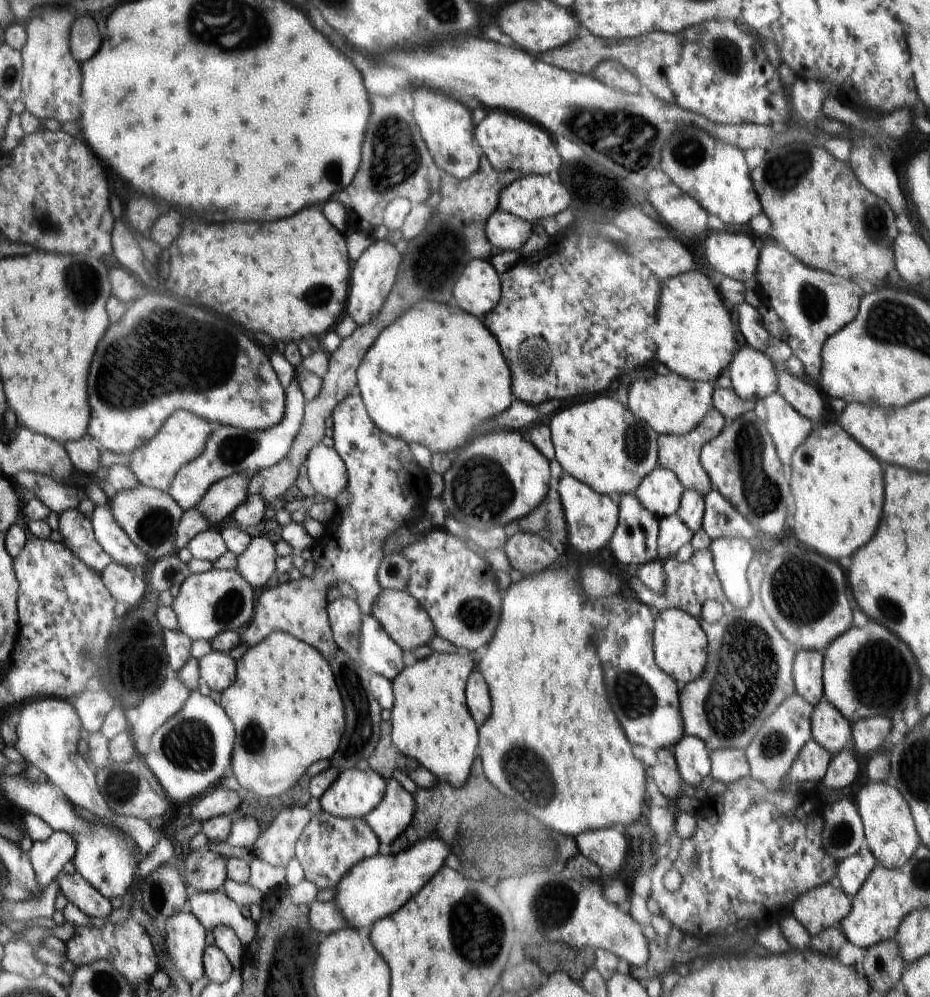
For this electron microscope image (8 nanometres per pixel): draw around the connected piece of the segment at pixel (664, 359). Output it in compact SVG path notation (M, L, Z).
M694 270L662 280L656 328L654 344L658 348L655 360L664 364L670 373L693 381L716 384L716 378L728 371L728 364L733 363L734 354L738 351L730 312L724 308L710 280Z

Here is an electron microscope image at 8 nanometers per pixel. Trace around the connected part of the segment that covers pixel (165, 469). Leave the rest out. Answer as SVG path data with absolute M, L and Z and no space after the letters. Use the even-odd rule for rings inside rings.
M176 410L152 440L146 442L142 448L130 452L128 466L132 474L138 478L140 485L168 493L178 470L205 453L205 447L213 435L214 428L215 424L194 416L192 412Z

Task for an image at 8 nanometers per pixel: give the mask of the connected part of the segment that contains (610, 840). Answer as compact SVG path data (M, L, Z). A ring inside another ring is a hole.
M604 828L598 832L588 830L578 834L575 841L581 856L594 862L603 873L608 870L610 874L616 874L630 853L624 835L614 828Z

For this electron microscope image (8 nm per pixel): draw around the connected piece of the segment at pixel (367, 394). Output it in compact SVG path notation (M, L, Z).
M426 299L398 318L390 330L374 342L374 350L366 354L362 370L357 371L357 391L365 406L370 406L374 422L378 422L386 434L406 444L418 443L431 453L449 453L466 444L478 426L505 413L512 402L512 378L500 342L478 318L456 304L448 306Z

